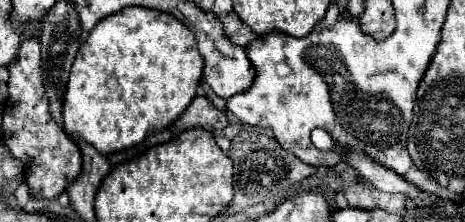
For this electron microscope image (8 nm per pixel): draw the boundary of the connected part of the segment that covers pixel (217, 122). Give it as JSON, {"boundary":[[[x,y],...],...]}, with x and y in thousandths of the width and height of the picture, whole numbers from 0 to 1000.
{"boundary":[[[422,437],[413,473],[387,527],[387,554],[378,554],[374,572],[378,590],[391,590],[391,581],[413,581],[413,572],[482,581],[486,563],[495,563],[495,545],[482,500],[465,491],[447,437]]]}

